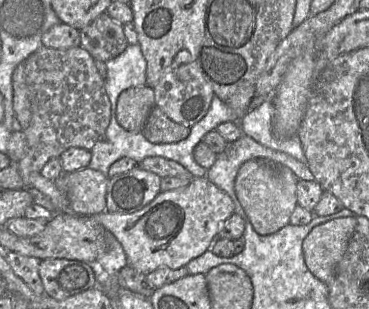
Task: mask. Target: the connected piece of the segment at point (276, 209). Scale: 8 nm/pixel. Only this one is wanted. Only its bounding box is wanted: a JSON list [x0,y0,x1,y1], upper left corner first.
[235,158,298,234]

